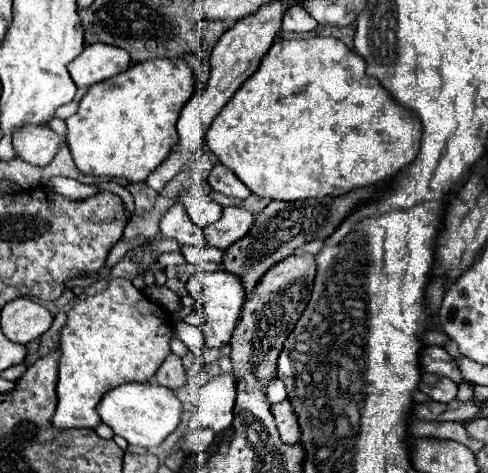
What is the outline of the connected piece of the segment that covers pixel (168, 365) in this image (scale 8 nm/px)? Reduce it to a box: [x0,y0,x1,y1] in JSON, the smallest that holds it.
[154,352,186,390]

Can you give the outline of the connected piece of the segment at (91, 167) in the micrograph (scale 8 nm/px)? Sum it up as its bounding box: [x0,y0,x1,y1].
[66,58,196,184]

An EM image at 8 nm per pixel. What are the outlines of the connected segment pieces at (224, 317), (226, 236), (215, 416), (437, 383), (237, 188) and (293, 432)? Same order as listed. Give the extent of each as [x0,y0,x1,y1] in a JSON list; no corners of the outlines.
[[188,270,246,348],[204,206,254,250],[194,374,236,434],[420,378,458,402],[208,162,252,200],[272,402,300,444]]

